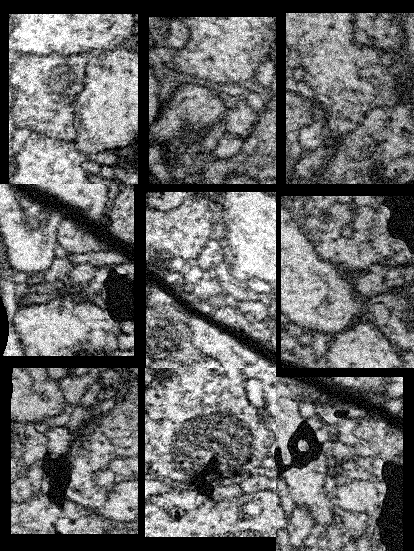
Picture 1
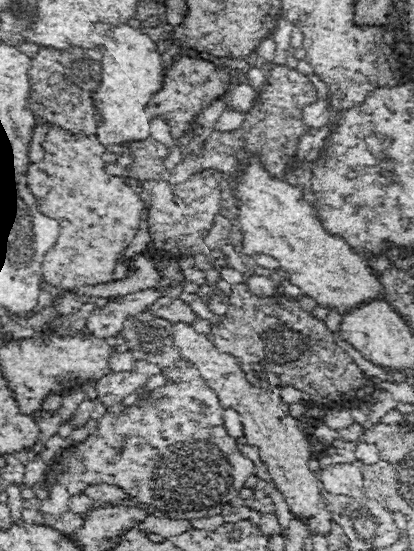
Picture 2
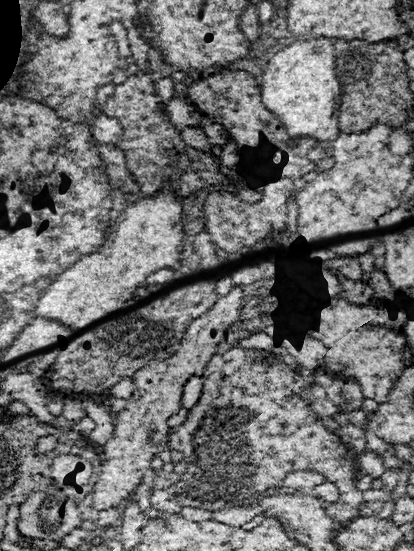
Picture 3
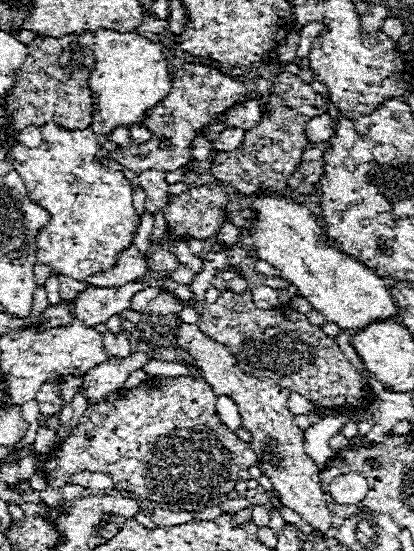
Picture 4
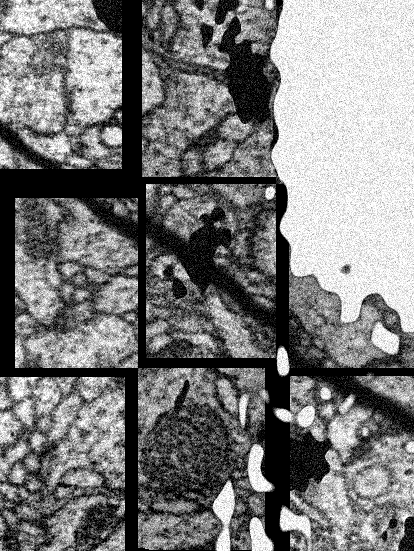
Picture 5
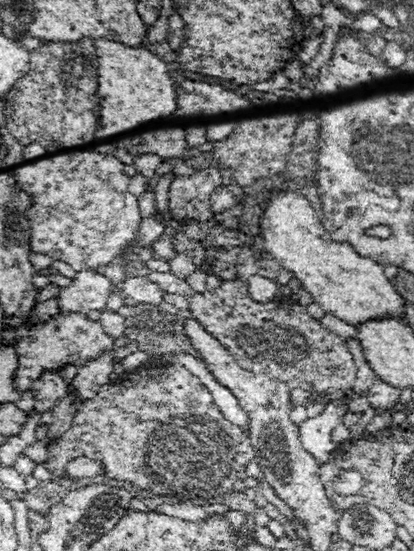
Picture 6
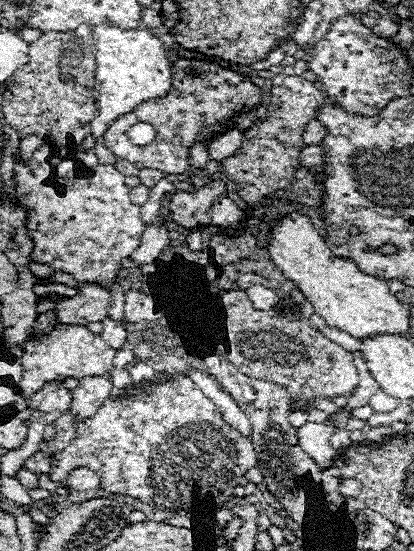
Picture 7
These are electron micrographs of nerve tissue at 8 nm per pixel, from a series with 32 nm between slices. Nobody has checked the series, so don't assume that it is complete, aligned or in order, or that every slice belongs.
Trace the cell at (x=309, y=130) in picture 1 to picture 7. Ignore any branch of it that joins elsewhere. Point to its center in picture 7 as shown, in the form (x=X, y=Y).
(x=315, y=133)

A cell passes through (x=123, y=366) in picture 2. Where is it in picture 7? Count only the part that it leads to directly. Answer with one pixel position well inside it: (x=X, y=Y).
(x=115, y=335)

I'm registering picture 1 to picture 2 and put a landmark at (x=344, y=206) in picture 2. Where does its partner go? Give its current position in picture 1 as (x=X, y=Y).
(x=335, y=230)

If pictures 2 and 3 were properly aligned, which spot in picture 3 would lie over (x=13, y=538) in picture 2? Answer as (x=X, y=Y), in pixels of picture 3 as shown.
(x=393, y=529)

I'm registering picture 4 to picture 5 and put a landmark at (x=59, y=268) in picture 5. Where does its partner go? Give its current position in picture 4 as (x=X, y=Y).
(x=34, y=270)

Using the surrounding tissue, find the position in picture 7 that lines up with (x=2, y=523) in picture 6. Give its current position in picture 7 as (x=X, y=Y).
(x=4, y=533)

